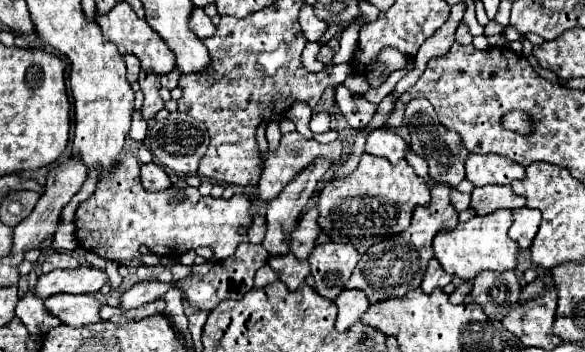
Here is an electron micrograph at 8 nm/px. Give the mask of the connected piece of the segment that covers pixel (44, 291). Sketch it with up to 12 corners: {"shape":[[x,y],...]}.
{"shape":[[80,264],[38,278],[36,294],[96,294],[106,272]]}

